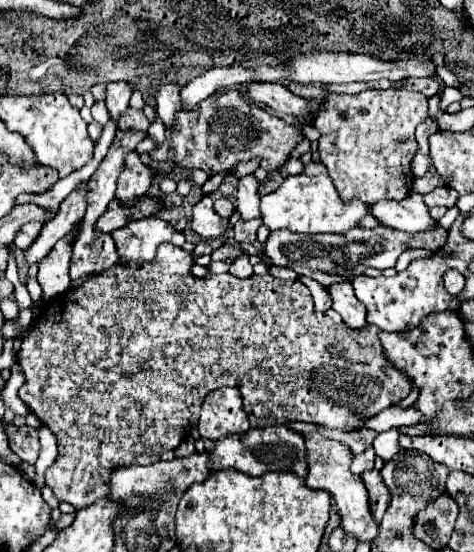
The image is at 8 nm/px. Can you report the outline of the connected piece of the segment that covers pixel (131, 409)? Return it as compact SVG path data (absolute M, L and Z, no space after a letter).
M161 244L157 250L157 256L151 264L143 262L127 262L127 264L115 264L113 268L105 270L97 278L89 278L79 288L71 288L53 300L49 300L41 314L35 318L33 328L25 336L21 350L17 354L17 362L23 368L25 382L19 388L19 398L27 404L27 408L37 414L41 424L45 424L57 438L59 444L59 458L51 468L45 472L47 486L53 488L55 496L63 502L73 504L77 510L91 506L97 498L103 498L103 484L109 480L109 472L113 468L121 468L125 464L155 464L161 460L163 452L175 450L197 426L201 404L205 396L217 388L233 386L243 396L243 408L249 416L249 422L253 428L267 428L277 424L289 424L289 422L313 422L325 428L337 428L341 432L353 432L365 426L365 420L369 416L375 416L381 412L381 408L389 408L403 400L411 392L411 382L407 376L403 376L397 368L389 368L383 356L383 346L379 342L379 328L369 324L363 330L351 330L343 324L341 316L335 310L317 312L313 306L313 298L309 288L299 282L287 282L271 276L269 272L263 276L249 276L249 278L237 278L233 274L221 274L221 276L205 276L197 278L191 274L191 266L195 264L193 252L183 250L175 244Z

